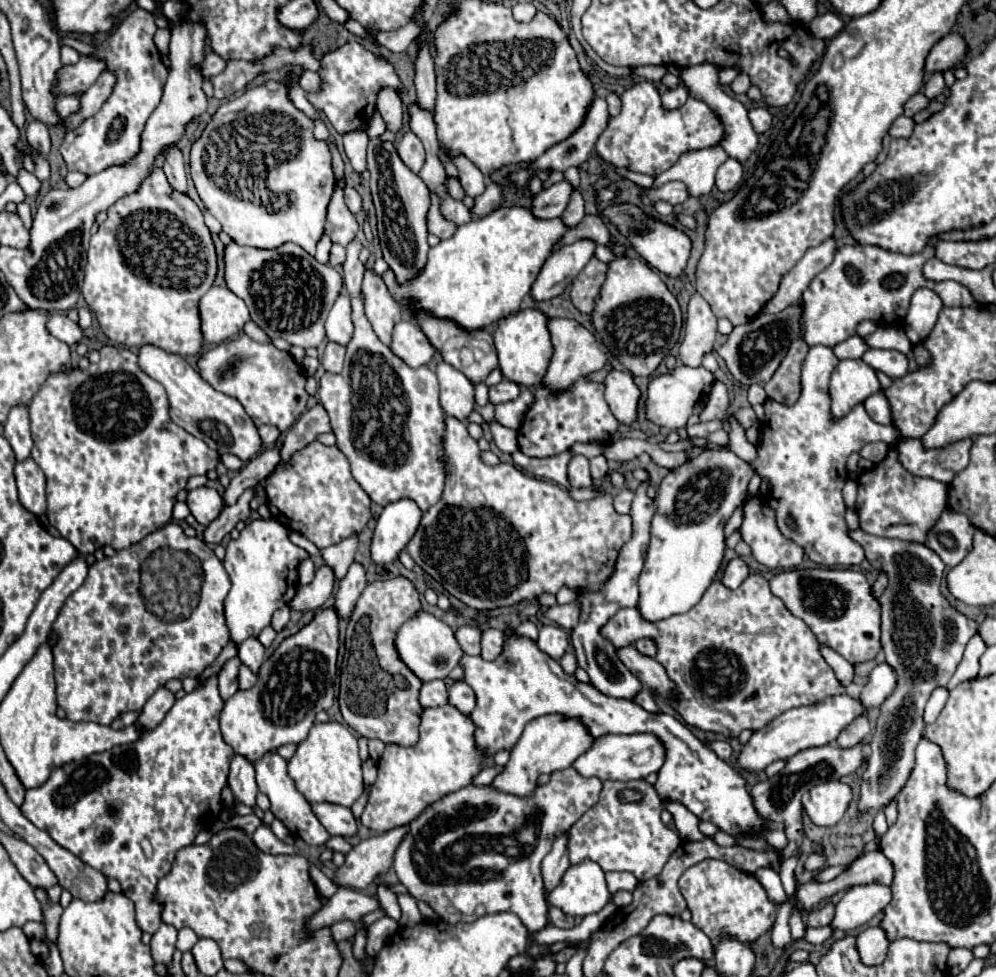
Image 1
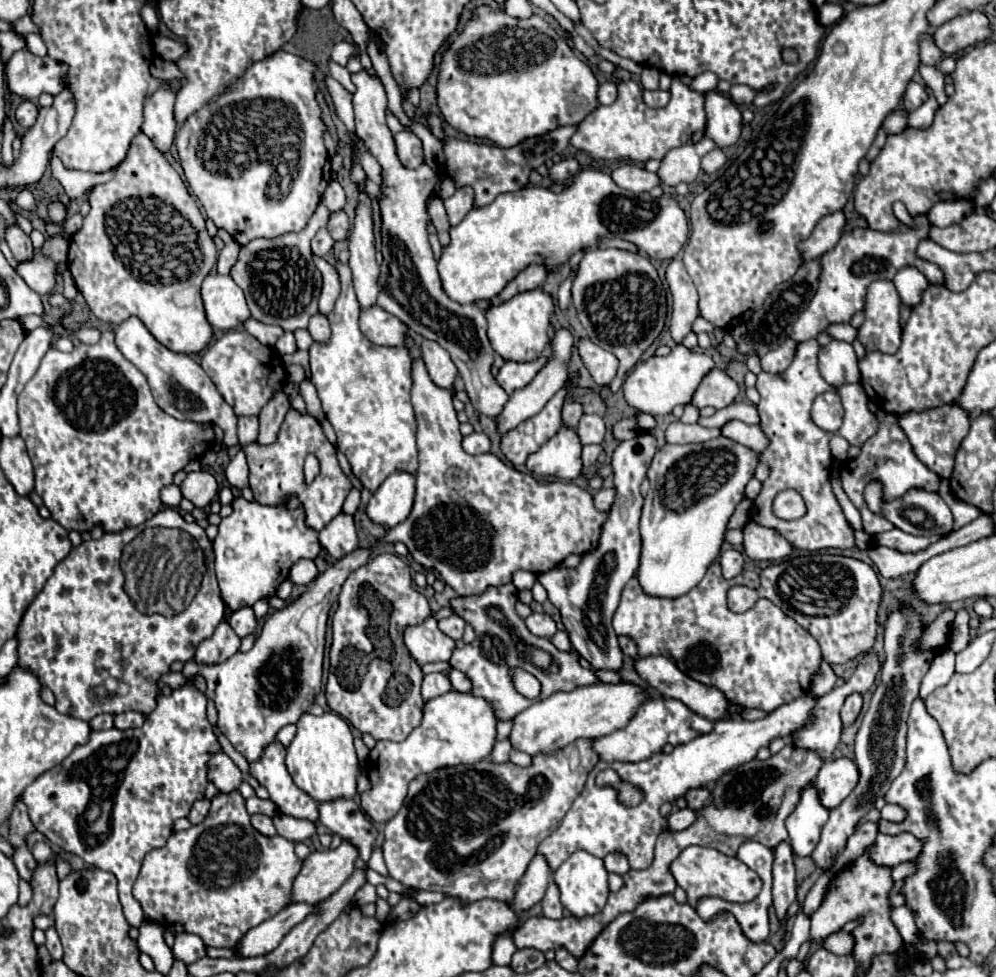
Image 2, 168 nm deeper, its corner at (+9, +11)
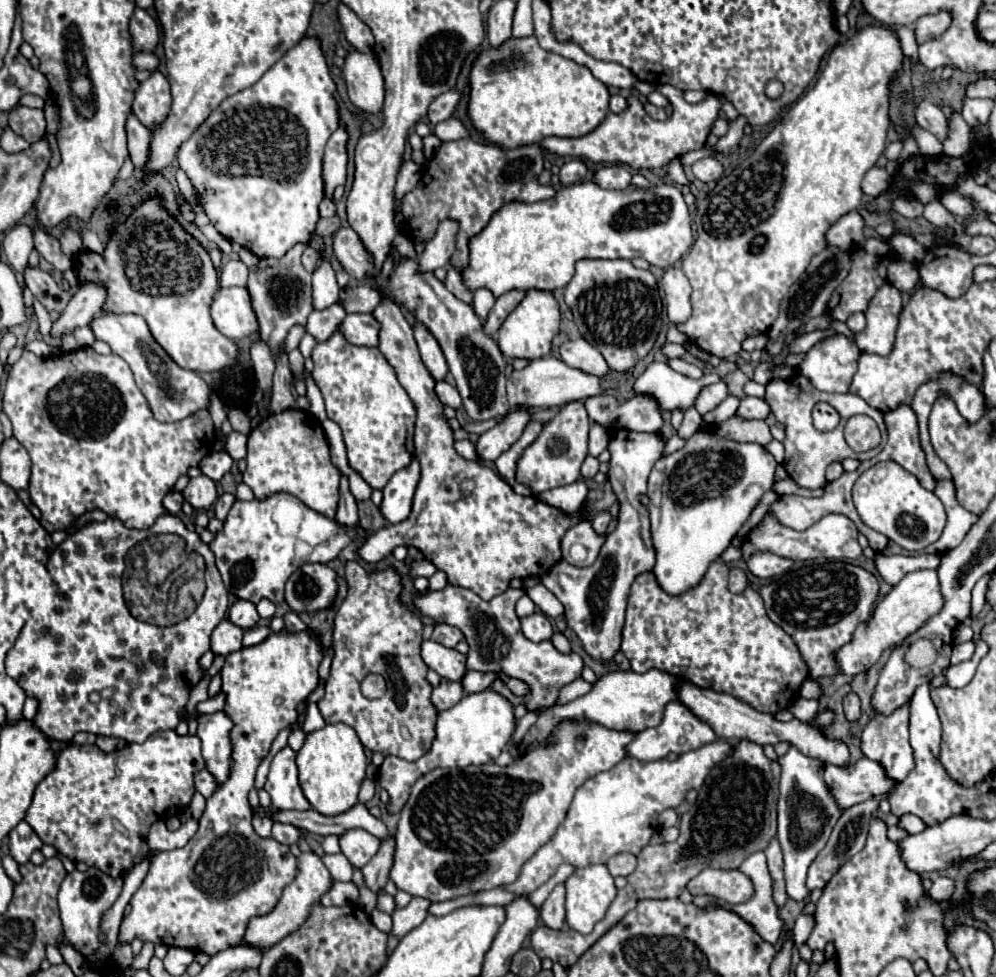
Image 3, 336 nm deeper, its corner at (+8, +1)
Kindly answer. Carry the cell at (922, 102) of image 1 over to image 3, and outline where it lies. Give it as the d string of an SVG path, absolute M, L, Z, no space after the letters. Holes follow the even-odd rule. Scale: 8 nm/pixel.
M921 100L919 106L915 108L915 120L925 130L931 130L931 134L935 134L939 140L945 140L947 118L945 118L945 114L941 112L939 106L935 106L929 100Z

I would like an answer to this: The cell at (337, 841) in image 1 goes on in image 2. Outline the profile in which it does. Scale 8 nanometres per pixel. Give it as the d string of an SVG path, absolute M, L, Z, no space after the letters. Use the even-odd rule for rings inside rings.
M276 814L274 826L276 826L280 836L284 836L286 840L292 840L292 842L308 840L316 832L314 822L298 820L298 818L292 818L292 816L286 816L286 814Z

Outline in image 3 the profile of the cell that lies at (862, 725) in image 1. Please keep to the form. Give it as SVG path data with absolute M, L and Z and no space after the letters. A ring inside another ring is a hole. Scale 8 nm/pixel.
M849 692L849 694L845 696L845 700L843 700L843 706L845 706L845 718L847 718L849 722L859 720L859 716L861 716L861 702L859 702L857 694Z

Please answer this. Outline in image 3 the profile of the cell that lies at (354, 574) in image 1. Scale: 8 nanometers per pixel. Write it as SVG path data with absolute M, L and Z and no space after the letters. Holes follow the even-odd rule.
M344 475L341 476L341 500L339 500L335 520L337 520L339 526L347 526L347 528L355 528L359 524L359 520L357 520L357 502L349 494L349 481Z

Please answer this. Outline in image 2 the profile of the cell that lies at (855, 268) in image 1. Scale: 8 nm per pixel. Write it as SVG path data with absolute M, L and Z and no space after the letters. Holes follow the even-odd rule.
M926 214L914 216L914 228L906 224L898 224L898 228L890 232L878 232L872 228L856 228L852 232L844 232L840 242L822 256L822 274L820 274L820 286L806 308L802 316L794 322L792 338L796 342L804 342L810 338L816 338L826 330L830 324L844 324L850 322L850 318L864 308L866 288L874 280L888 278L892 280L894 274L904 266L916 266L930 284L944 284L944 274L938 266L920 260L916 256L916 246L920 240L928 238L930 222L926 220Z

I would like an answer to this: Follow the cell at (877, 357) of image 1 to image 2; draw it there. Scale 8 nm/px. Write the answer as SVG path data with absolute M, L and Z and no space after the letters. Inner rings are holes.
M876 280L874 284L870 284L870 288L866 292L864 314L866 314L866 320L858 328L858 340L862 342L866 352L878 350L884 354L894 354L900 346L902 328L900 328L900 296L898 296L892 280Z

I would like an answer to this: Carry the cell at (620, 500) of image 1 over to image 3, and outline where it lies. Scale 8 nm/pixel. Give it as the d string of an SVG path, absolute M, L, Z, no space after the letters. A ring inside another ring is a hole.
M603 510L603 512L597 512L595 516L593 516L593 520L591 520L591 526L593 526L593 530L595 532L605 532L605 528L607 528L607 524L611 522L611 514L609 514L609 510Z

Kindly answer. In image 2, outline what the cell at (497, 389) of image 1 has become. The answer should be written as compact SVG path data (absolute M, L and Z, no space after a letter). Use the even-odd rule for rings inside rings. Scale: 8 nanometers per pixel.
M544 352L542 356L538 356L538 358L532 360L532 362L512 362L512 360L508 360L508 362L500 368L496 380L498 380L498 384L500 384L508 394L512 394L514 390L524 388L526 384L530 384L530 380L540 372L540 368L546 366L548 360L550 360L550 352Z

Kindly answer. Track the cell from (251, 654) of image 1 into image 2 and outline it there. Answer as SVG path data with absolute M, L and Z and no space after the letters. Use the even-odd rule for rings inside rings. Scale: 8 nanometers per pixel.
M240 608L238 612L232 612L230 618L228 618L230 626L234 628L234 632L244 638L248 634L252 634L256 630L256 616L254 616L254 610L252 608Z

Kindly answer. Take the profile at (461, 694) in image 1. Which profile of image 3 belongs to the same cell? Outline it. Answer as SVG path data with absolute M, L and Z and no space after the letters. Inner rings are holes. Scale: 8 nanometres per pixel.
M467 672L461 678L461 686L467 694L475 694L475 692L483 692L487 690L487 686L491 684L491 674L479 674L479 672Z

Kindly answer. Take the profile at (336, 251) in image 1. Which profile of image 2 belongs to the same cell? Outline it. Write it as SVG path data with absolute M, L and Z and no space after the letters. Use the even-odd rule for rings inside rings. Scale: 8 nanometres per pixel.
M322 228L314 238L312 238L312 254L316 256L326 256L334 246L334 240L332 236L328 234L326 228Z

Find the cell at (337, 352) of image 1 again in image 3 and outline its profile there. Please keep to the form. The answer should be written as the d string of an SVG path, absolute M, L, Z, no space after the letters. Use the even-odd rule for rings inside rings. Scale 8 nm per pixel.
M333 304L327 310L315 310L311 312L311 318L307 320L307 332L317 340L325 342L331 338L331 334L337 330L337 326L343 322L347 312L341 304Z

